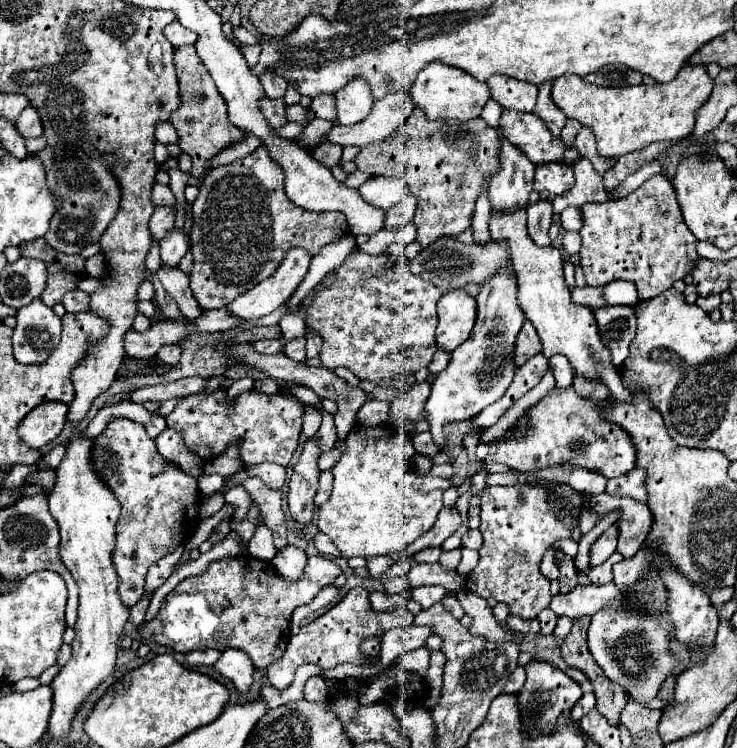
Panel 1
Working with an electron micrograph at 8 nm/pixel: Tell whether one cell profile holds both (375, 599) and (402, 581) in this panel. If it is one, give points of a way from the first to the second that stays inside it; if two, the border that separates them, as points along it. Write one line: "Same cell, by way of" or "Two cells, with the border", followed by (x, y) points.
Two cells, with the border (384, 593), (388, 596), (393, 596), (403, 594), (404, 590), (411, 588)

